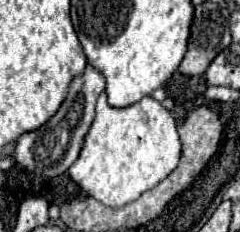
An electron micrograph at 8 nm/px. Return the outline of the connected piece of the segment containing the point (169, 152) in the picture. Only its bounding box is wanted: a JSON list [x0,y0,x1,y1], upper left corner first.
[68,94,180,206]

